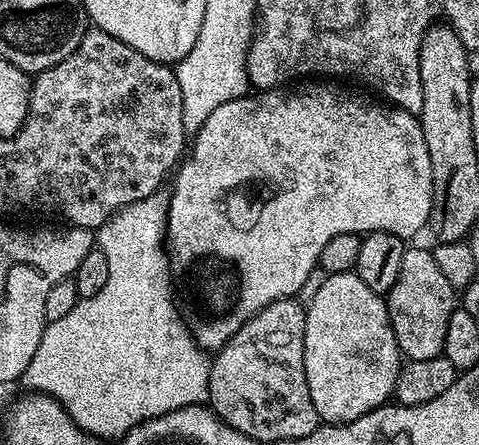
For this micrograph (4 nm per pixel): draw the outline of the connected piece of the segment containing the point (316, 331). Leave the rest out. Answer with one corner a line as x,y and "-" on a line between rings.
353,272
328,274
325,284
321,284
317,296
306,303
305,309
305,380
320,419
327,424
352,422
379,406
388,405
395,393
401,355
387,315
387,303
381,295

